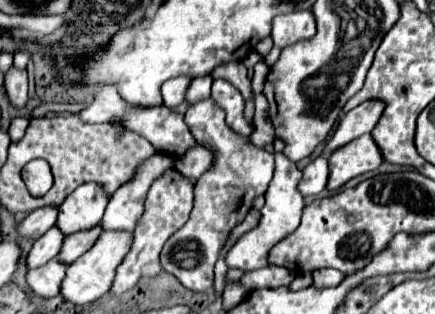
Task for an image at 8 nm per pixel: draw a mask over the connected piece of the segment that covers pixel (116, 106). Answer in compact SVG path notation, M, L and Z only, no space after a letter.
M104 85L104 87L96 93L92 105L90 105L88 109L84 109L84 111L80 113L80 117L82 117L82 121L86 121L86 123L124 125L126 129L144 135L144 137L152 143L152 147L154 147L156 151L170 151L170 155L174 155L174 157L182 157L190 147L196 147L196 145L198 145L196 139L192 137L188 125L184 123L184 115L182 115L182 113L178 113L178 111L174 111L174 109L168 109L166 105L156 105L156 107L152 107L152 109L140 109L140 107L136 107L136 105L128 105L128 103L116 93L116 85Z

